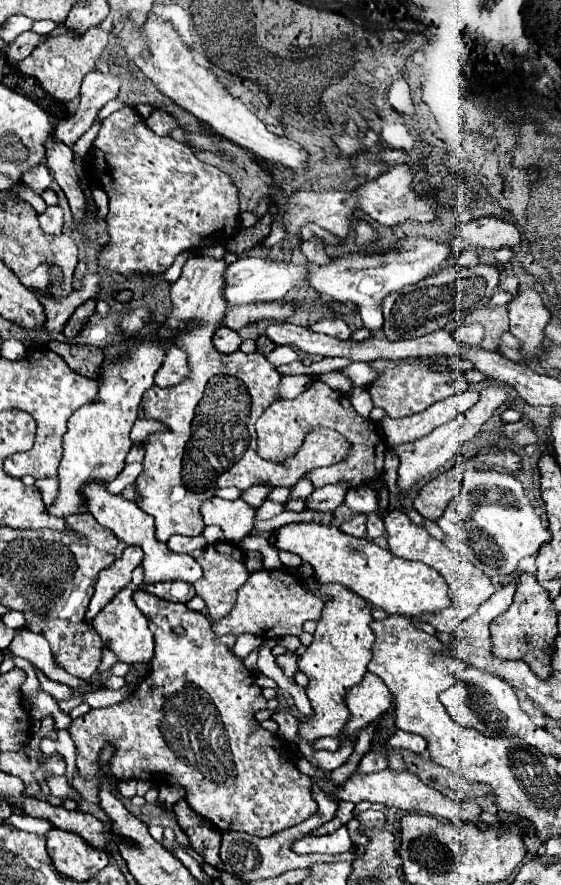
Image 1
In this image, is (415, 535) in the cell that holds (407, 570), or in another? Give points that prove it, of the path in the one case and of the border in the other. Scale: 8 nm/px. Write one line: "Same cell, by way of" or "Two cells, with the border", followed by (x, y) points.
Two cells, with the border (388, 549), (397, 557), (422, 561), (429, 565), (429, 567), (436, 569), (449, 584), (452, 602)

